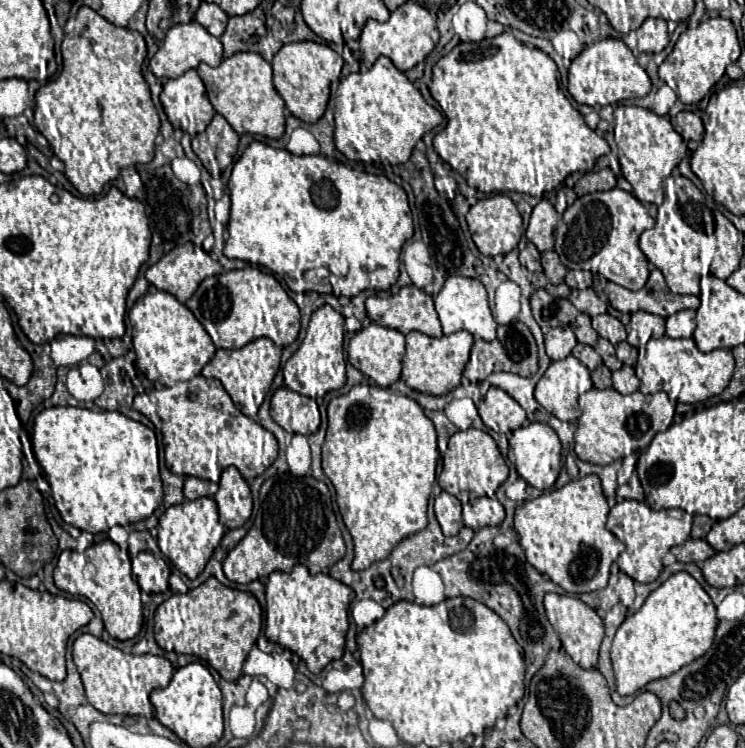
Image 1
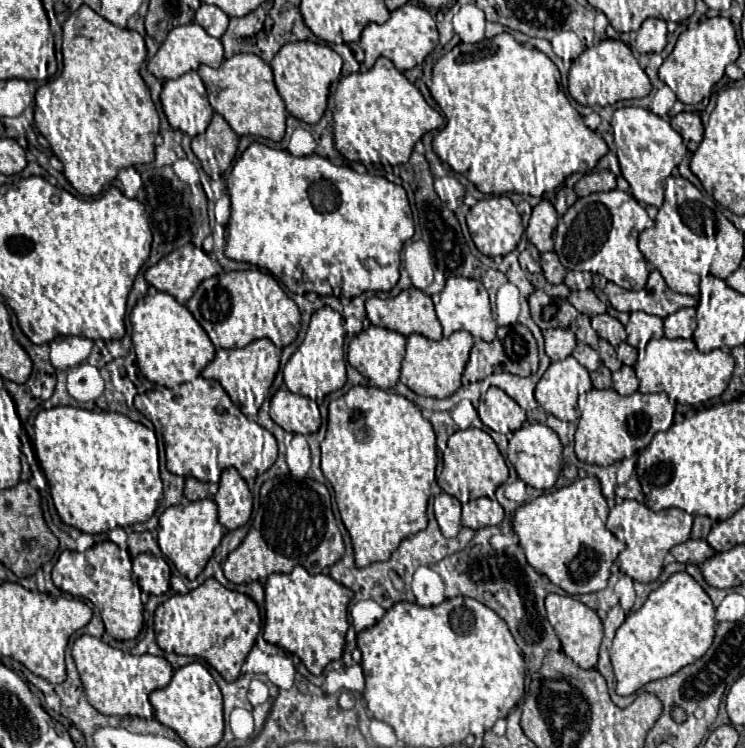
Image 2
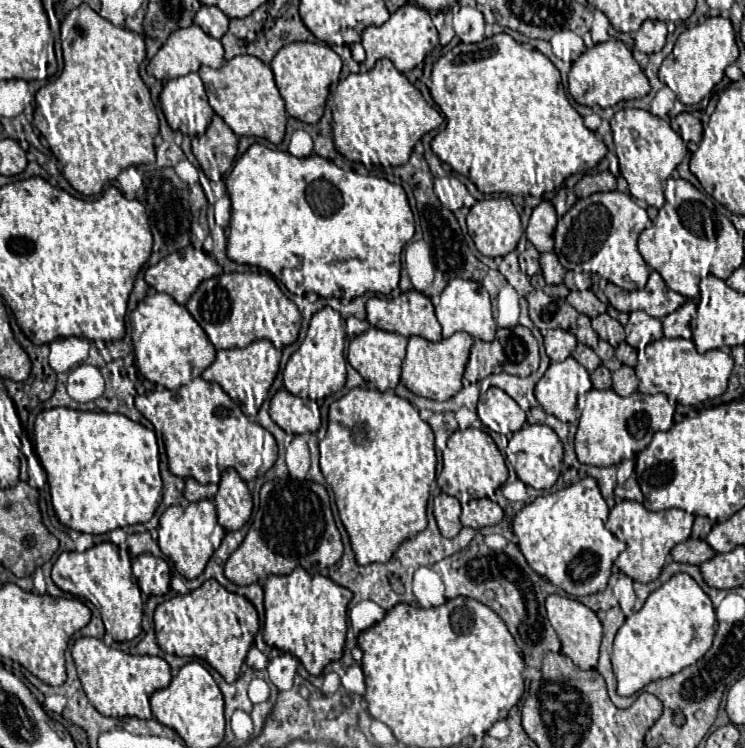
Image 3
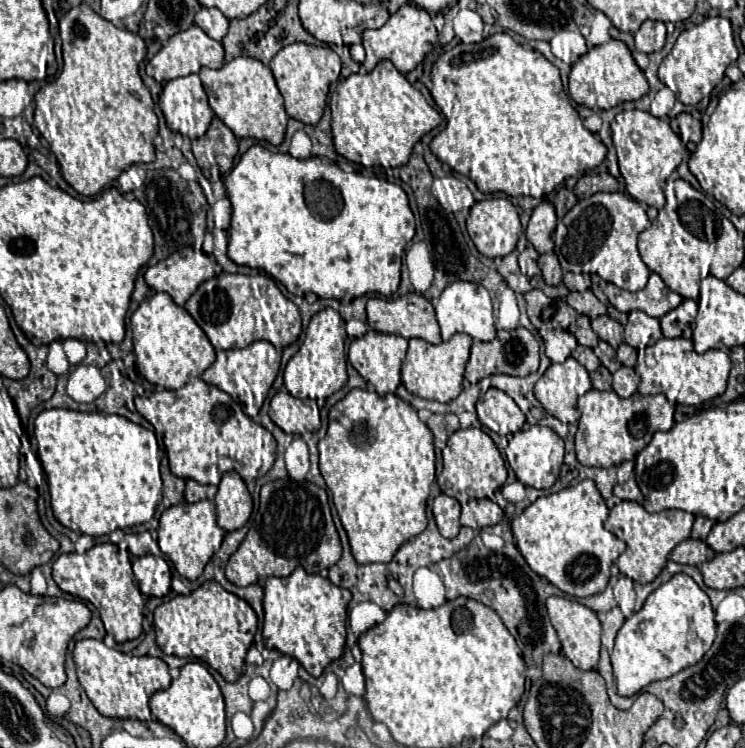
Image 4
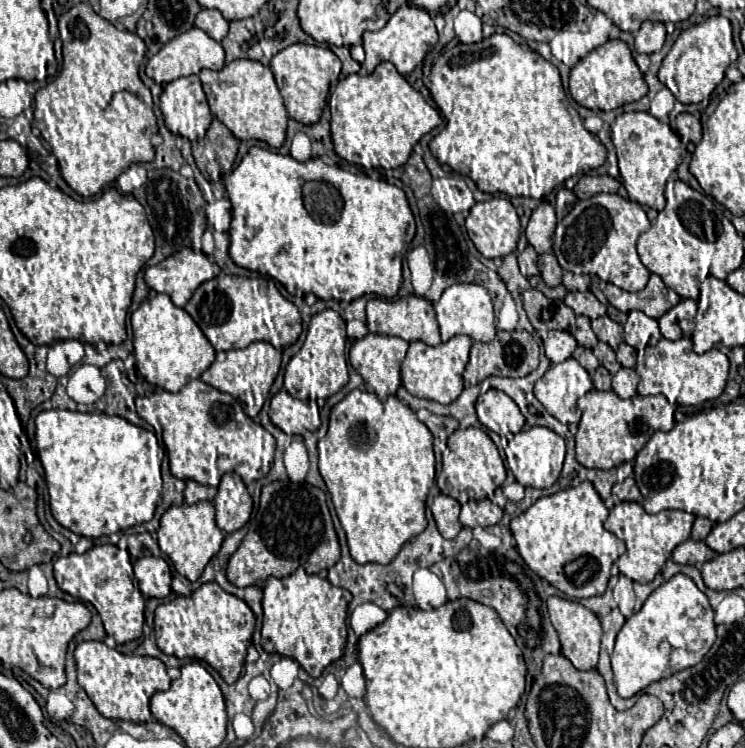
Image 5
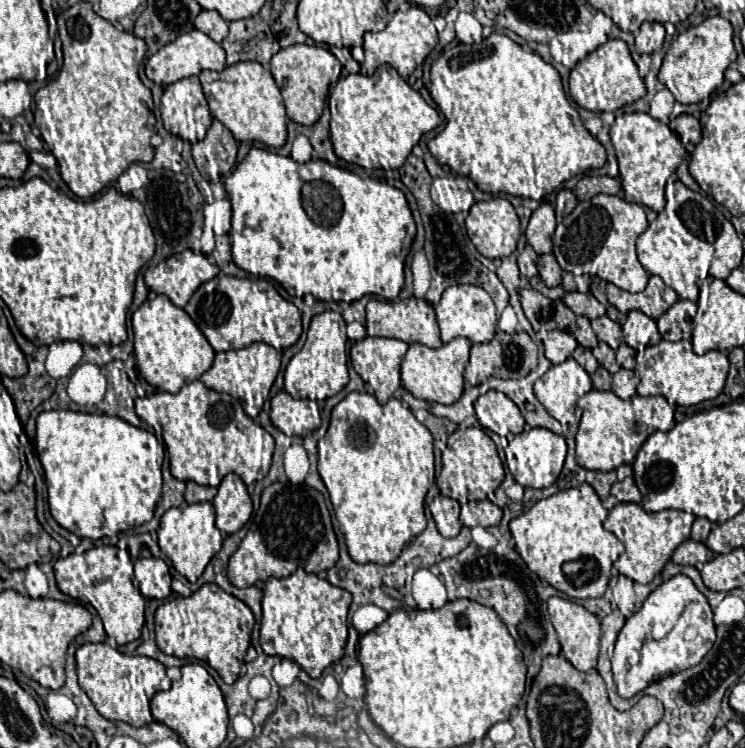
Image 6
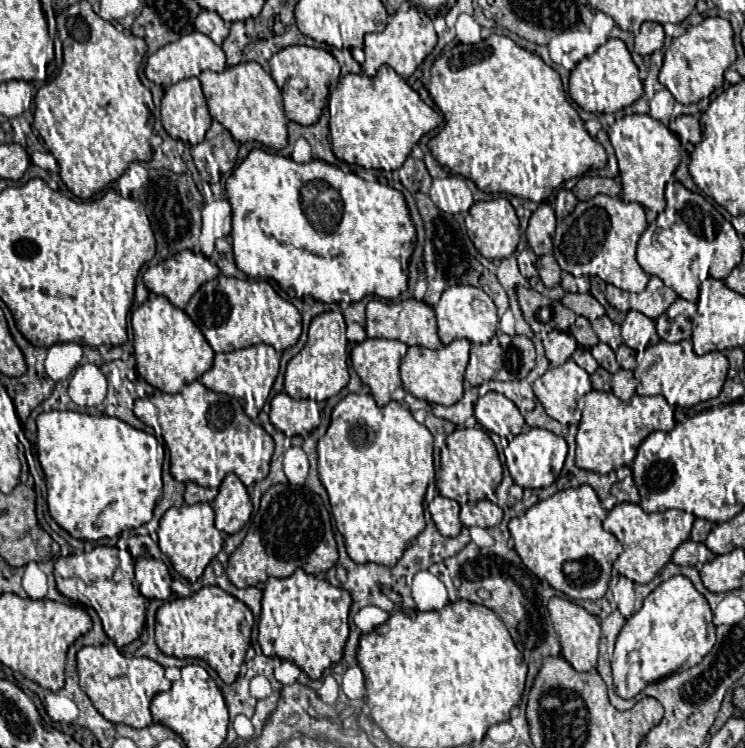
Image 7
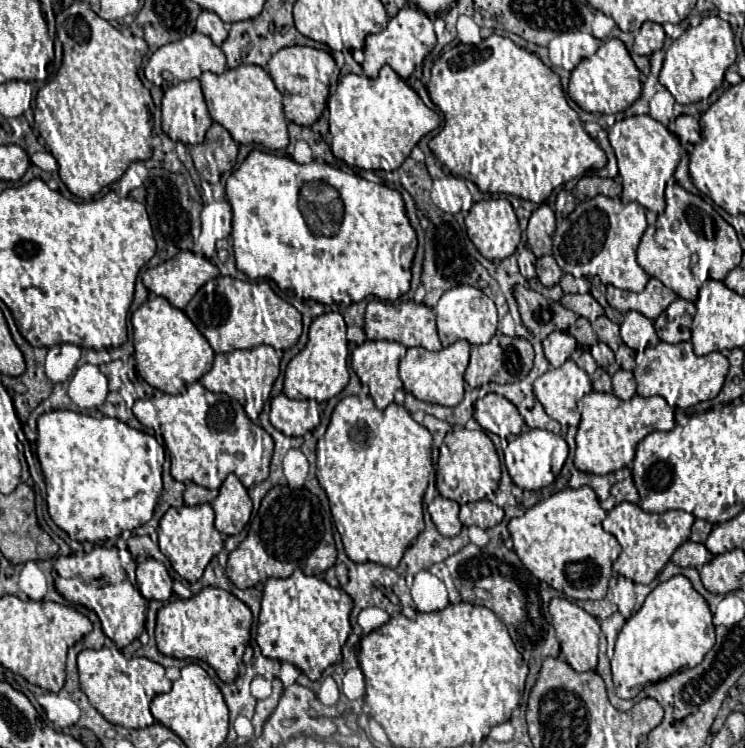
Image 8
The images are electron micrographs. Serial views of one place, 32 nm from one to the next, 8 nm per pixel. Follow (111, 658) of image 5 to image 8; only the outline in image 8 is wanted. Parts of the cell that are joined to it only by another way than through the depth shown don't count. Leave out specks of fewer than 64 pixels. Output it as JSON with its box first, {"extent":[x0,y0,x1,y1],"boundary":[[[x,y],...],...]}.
{"extent":[78,646,172,728],"boundary":[[[115,646],[100,650],[82,650],[78,654],[80,688],[88,696],[90,704],[112,724],[126,728],[146,728],[154,722],[150,714],[150,702],[156,694],[168,692],[172,682],[164,676],[164,666],[148,658],[127,659]]]}

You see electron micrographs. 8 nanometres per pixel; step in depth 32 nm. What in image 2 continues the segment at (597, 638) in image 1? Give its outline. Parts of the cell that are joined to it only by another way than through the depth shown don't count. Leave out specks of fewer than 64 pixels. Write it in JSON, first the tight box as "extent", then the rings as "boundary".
{"extent":[546,594,602,668],"boundary":[[[548,594],[546,596],[546,612],[548,612],[548,620],[552,624],[552,628],[556,630],[560,642],[562,642],[562,650],[580,666],[580,668],[594,668],[598,662],[598,648],[602,642],[602,620],[598,618],[598,614],[588,608],[586,604],[582,604],[580,600],[572,598],[572,596],[558,596],[558,594]]]}

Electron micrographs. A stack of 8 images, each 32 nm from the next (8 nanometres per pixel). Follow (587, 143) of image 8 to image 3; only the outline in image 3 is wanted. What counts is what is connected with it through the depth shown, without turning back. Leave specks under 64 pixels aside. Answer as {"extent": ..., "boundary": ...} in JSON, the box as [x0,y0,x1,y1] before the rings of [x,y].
{"extent":[430,32,606,196],"boundary":[[[502,32],[496,34],[492,38],[486,38],[478,44],[458,44],[454,46],[450,52],[446,52],[442,58],[438,58],[438,62],[432,68],[432,88],[430,94],[434,98],[434,102],[440,106],[442,114],[446,116],[446,128],[442,132],[438,132],[432,140],[432,150],[434,154],[452,166],[454,172],[468,176],[476,188],[482,194],[522,194],[522,196],[542,196],[546,192],[552,192],[554,188],[558,188],[568,176],[578,174],[578,172],[590,172],[592,168],[596,168],[596,164],[606,156],[606,144],[600,140],[600,136],[592,130],[588,130],[582,122],[582,116],[572,108],[567,93],[561,83],[561,76],[558,68],[538,50],[526,48],[522,44],[518,44],[510,34]]]}

